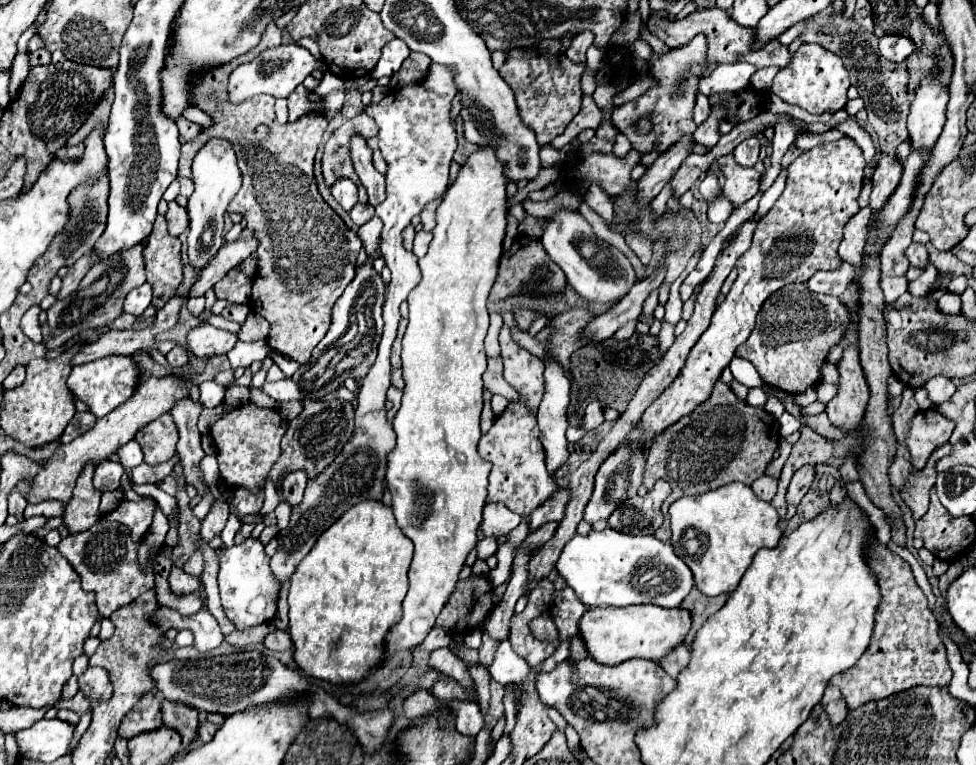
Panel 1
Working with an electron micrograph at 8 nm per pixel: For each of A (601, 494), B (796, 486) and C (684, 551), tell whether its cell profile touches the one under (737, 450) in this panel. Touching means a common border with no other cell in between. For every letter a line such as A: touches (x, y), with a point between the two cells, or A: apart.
A: touches (644, 467)
B: apart
C: touches (695, 496)

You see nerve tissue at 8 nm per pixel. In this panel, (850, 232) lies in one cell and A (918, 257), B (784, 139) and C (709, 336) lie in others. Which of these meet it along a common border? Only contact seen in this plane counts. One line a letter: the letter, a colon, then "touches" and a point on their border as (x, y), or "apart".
A: apart
B: apart
C: touches (842, 237)

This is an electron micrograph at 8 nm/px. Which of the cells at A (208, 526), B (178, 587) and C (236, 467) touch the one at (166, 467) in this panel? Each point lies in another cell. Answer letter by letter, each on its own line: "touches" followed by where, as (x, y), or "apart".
A: apart
B: apart
C: apart

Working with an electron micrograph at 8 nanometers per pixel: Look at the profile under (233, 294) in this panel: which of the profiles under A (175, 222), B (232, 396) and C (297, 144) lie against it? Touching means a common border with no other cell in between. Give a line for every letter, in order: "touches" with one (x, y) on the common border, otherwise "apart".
A: apart
B: apart
C: touches (251, 290)

